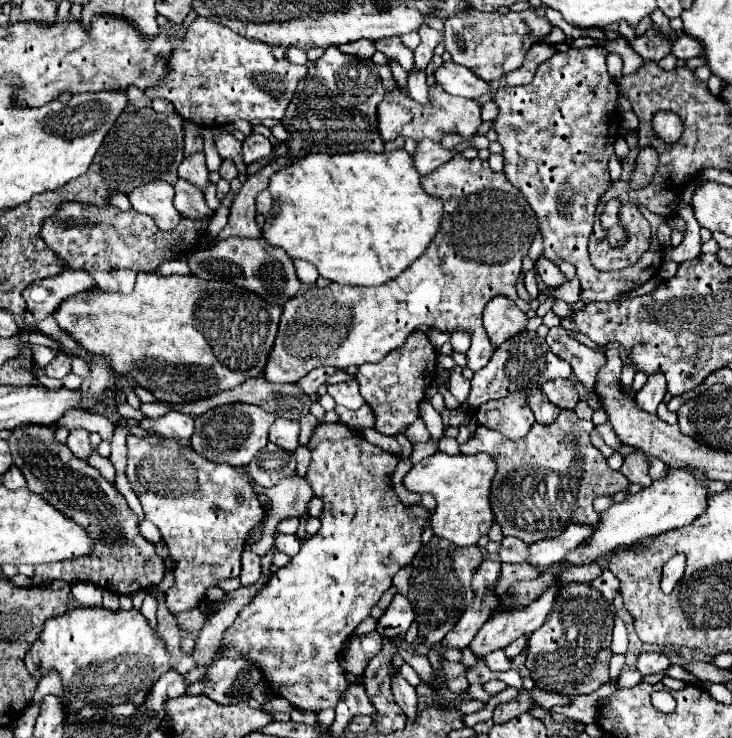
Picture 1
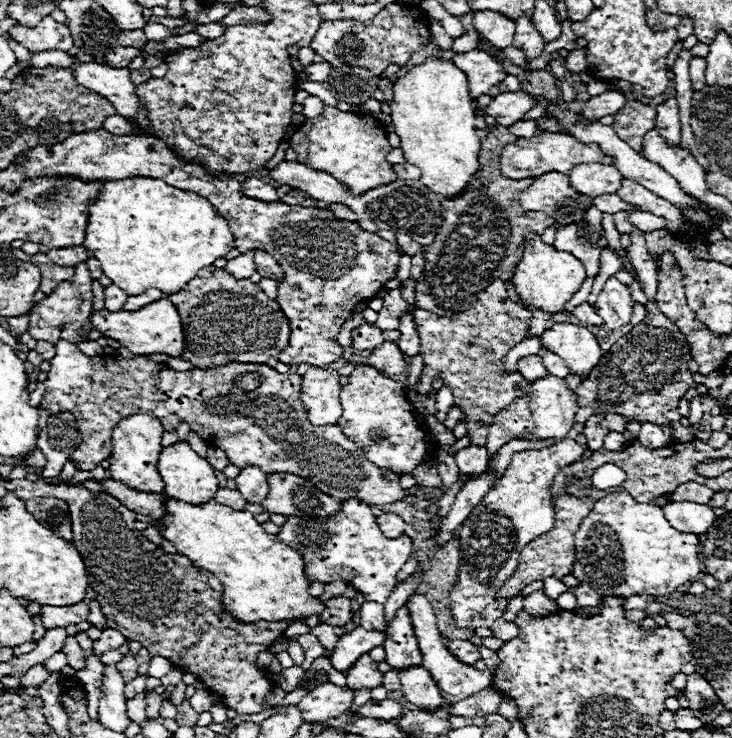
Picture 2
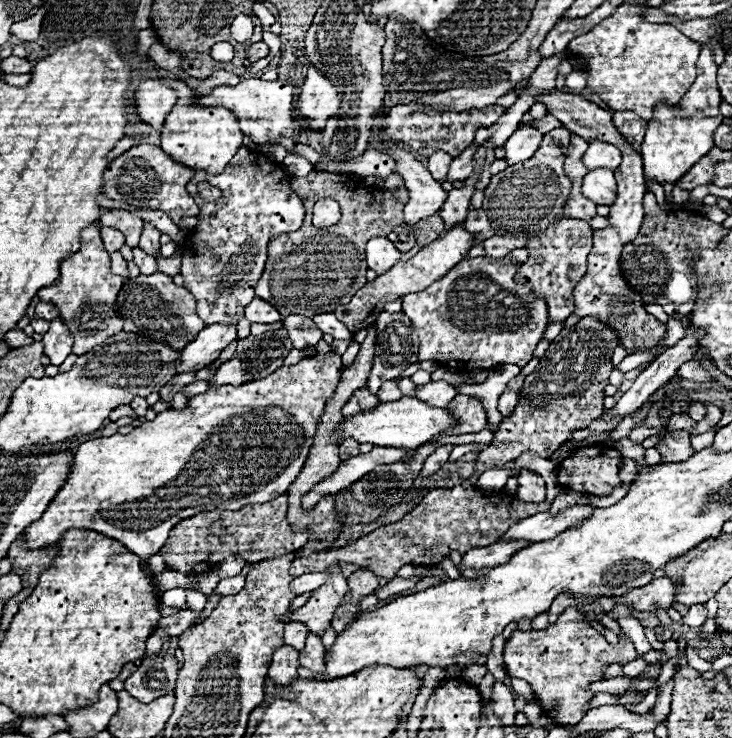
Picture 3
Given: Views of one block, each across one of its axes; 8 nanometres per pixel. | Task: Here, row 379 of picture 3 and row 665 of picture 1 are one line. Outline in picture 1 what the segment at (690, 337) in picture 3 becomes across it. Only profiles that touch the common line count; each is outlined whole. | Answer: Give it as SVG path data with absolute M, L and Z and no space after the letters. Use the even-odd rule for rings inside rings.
M646 652L638 658L636 668L646 676L646 674L664 674L670 668L670 660L666 654L656 654L656 652Z

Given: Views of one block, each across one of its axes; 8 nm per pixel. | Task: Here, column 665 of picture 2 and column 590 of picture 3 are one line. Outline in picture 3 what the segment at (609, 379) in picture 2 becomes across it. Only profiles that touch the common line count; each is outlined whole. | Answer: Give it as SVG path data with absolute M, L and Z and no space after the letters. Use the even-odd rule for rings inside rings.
M594 316L582 318L574 328L562 328L546 350L544 360L526 376L514 412L502 418L494 442L478 454L478 460L486 466L500 468L526 450L536 450L542 458L550 458L560 444L570 440L574 430L588 428L592 420L604 414L604 388L614 368L612 352L616 346L618 332Z

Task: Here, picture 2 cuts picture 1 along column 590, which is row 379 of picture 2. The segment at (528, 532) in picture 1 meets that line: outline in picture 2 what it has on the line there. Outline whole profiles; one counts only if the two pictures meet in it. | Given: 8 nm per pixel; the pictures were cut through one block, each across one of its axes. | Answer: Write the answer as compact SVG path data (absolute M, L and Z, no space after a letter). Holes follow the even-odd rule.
M496 278L488 288L478 294L478 300L464 312L452 316L436 316L428 310L416 310L416 326L420 330L420 352L424 356L422 384L420 396L424 402L434 398L434 390L430 386L432 378L438 376L454 394L454 404L462 408L468 422L468 434L472 444L486 444L488 426L494 416L504 410L514 398L526 394L528 380L522 374L504 374L502 360L510 348L526 338L530 328L530 316L526 308L520 308L506 296L504 282Z

